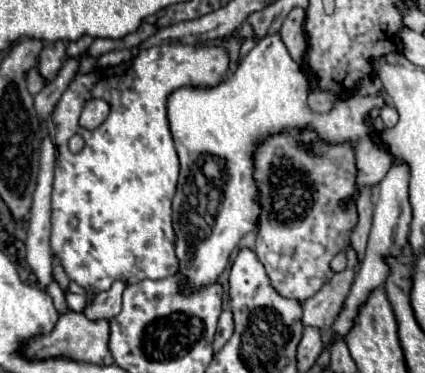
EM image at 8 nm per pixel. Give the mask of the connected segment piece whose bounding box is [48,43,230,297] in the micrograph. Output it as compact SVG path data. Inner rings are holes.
M160 45L140 49L140 53L118 67L100 69L90 73L76 73L68 89L64 91L54 115L48 121L50 137L58 147L54 191L52 191L52 253L60 259L66 275L78 283L88 297L96 291L108 291L114 281L140 283L142 279L164 279L178 271L176 259L176 235L172 231L172 195L176 193L176 179L180 161L172 143L168 127L166 103L168 95L180 87L216 87L228 75L230 57L224 47L218 45ZM88 99L104 99L110 105L106 121L88 131L78 125L80 111ZM80 133L86 141L80 153L70 153L68 139Z

